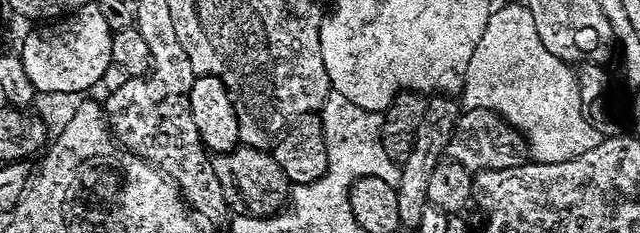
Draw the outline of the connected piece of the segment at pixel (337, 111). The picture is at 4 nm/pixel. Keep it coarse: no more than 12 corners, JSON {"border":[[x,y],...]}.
{"border":[[331,92],[320,110],[328,147],[322,193],[382,179],[382,113]]}

